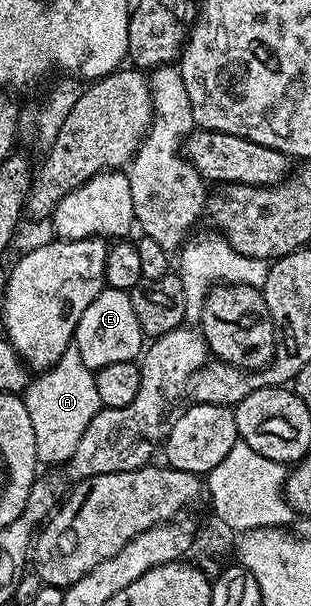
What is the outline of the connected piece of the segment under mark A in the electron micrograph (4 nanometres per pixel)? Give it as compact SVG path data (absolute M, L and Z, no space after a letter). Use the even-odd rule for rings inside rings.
M71 344L53 368L38 374L24 390L23 398L33 424L35 454L38 458L66 459L76 450L81 435L102 405L98 398L94 370L85 366L81 353Z

